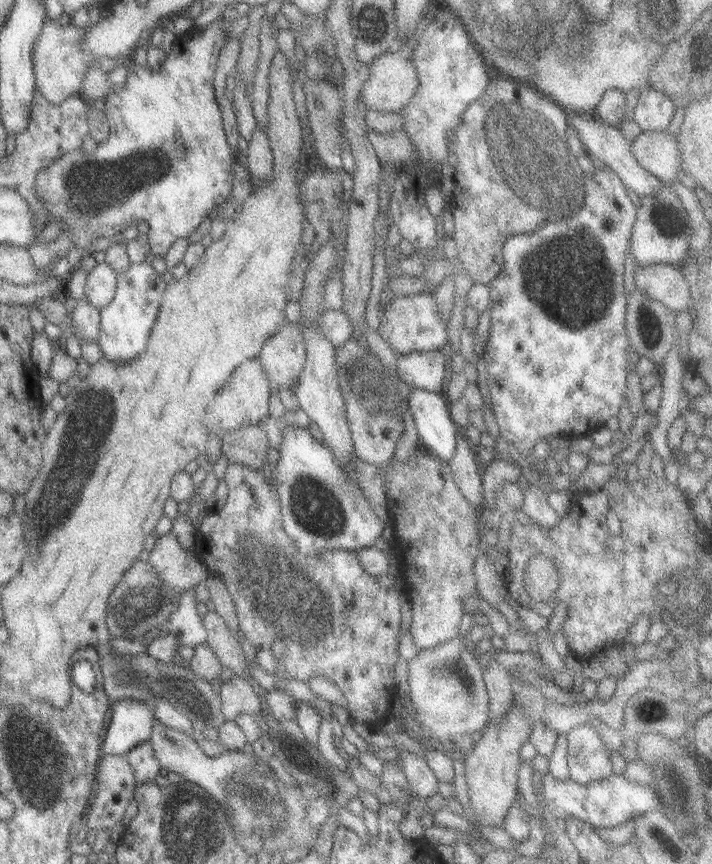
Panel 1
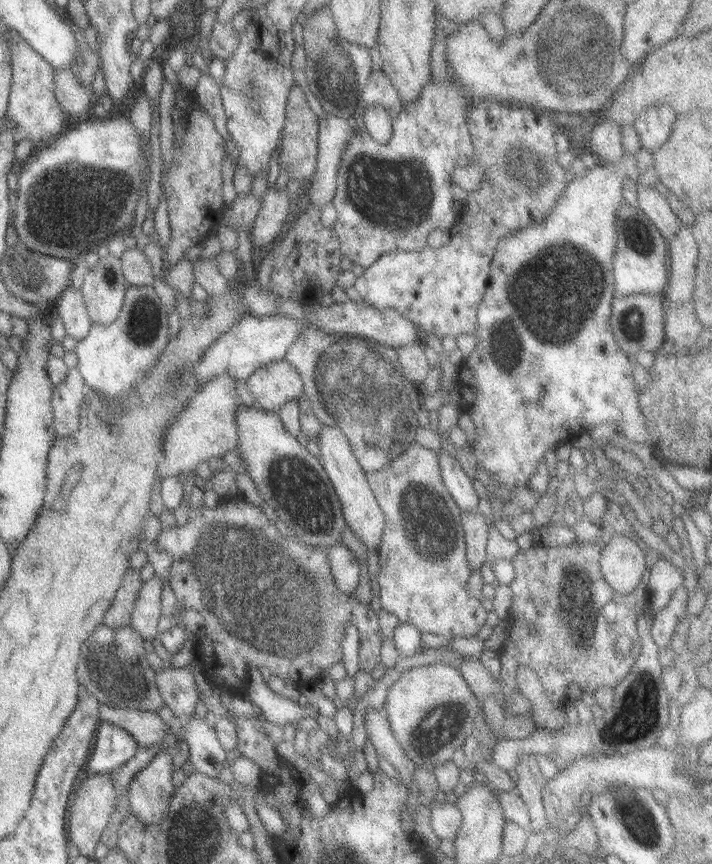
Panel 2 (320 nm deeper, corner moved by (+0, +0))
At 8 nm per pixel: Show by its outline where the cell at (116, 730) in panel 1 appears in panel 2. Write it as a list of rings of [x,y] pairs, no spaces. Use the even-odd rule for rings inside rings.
[[[99,723],[84,769],[90,775],[105,775],[122,766],[137,750],[134,738],[118,726]]]

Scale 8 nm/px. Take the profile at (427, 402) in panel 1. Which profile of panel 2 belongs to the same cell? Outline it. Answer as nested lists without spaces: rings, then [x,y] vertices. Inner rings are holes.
[[[441,447],[435,451],[438,456],[439,479],[449,493],[451,500],[457,505],[460,512],[461,510],[462,512],[475,510],[479,497],[475,495],[471,481],[461,471],[457,460],[450,457]]]

